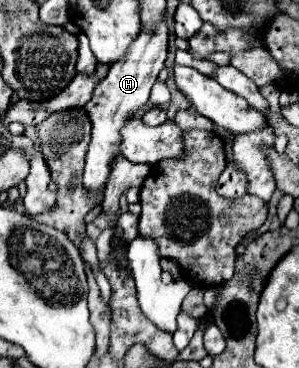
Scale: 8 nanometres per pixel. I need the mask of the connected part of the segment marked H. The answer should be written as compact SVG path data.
M162 17L156 25L142 29L140 35L130 45L130 49L126 51L126 55L118 59L114 67L110 67L106 79L96 85L92 99L84 107L92 121L92 141L86 155L84 185L92 193L98 193L104 189L110 173L110 161L116 155L120 155L122 125L126 125L128 117L132 117L138 111L138 107L142 107L150 97L150 89L156 83L158 73L164 67L164 61L168 55L168 35L170 35L170 29L166 23L166 17Z

